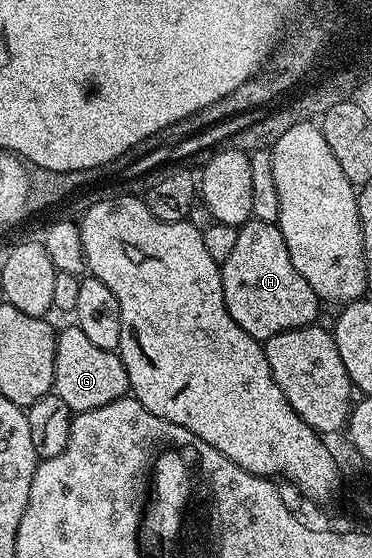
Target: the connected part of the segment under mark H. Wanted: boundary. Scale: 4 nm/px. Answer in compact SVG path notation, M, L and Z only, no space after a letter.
M250 218L240 225L233 253L219 267L227 310L255 339L264 342L283 330L302 328L318 319L319 298L307 286L307 278L295 270L291 254L287 254L287 242L283 242L276 224Z

